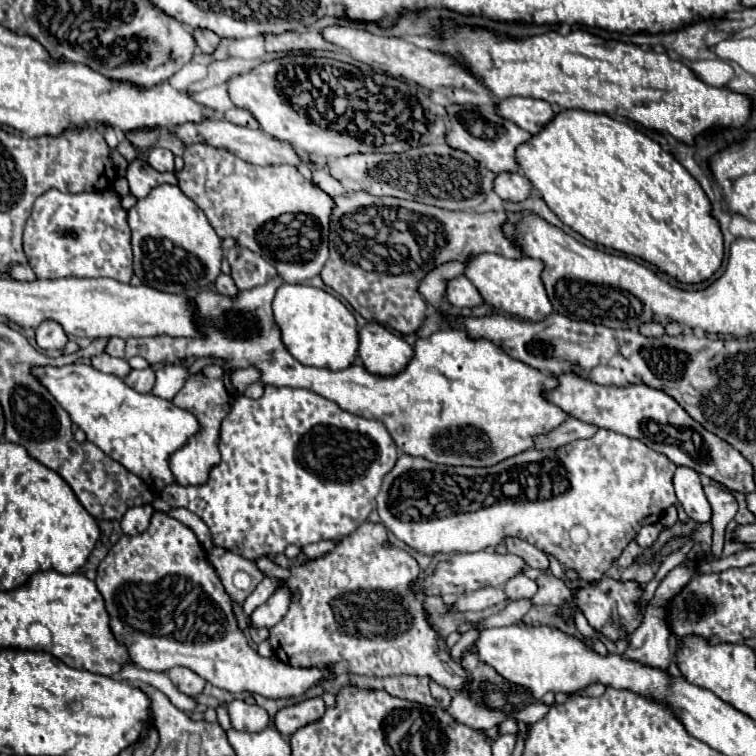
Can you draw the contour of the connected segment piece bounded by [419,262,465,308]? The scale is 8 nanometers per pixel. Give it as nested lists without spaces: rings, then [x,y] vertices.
[[[445,262],[443,266],[435,266],[435,270],[427,272],[423,282],[419,282],[419,294],[425,298],[425,302],[433,308],[439,308],[445,296],[447,280],[463,274],[461,262]]]

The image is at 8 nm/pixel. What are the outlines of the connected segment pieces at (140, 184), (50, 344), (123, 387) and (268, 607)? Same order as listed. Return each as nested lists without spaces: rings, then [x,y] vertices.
[[[135,158],[129,162],[125,178],[129,182],[131,194],[135,198],[145,198],[155,186],[167,182],[167,184],[177,184],[177,178],[173,172],[167,174],[159,174],[157,170],[153,170],[147,162],[143,162],[141,158]]]
[[[45,320],[37,326],[35,340],[37,340],[37,346],[43,350],[63,350],[63,346],[67,344],[67,334],[57,322]]]
[[[87,364],[33,366],[31,374],[71,416],[71,422],[87,434],[89,442],[139,476],[153,492],[161,492],[175,482],[169,470],[169,456],[199,430],[199,422],[191,412],[153,394],[139,394],[121,378],[103,374]]]
[[[287,588],[277,590],[263,606],[259,606],[251,616],[251,626],[255,628],[271,628],[275,626],[287,612],[287,606],[291,602],[291,592]]]

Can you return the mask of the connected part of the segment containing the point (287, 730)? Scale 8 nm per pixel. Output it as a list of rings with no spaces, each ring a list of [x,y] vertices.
[[[309,698],[309,700],[303,700],[299,704],[293,704],[293,706],[287,706],[287,708],[281,708],[275,718],[273,718],[273,724],[275,728],[281,732],[281,736],[291,736],[297,728],[309,724],[309,722],[315,722],[323,716],[325,712],[325,702],[323,698]]]

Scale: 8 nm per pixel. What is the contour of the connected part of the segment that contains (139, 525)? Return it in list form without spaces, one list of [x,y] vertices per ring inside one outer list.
[[[135,506],[129,508],[127,514],[121,518],[121,528],[125,534],[141,534],[151,520],[153,506]]]

